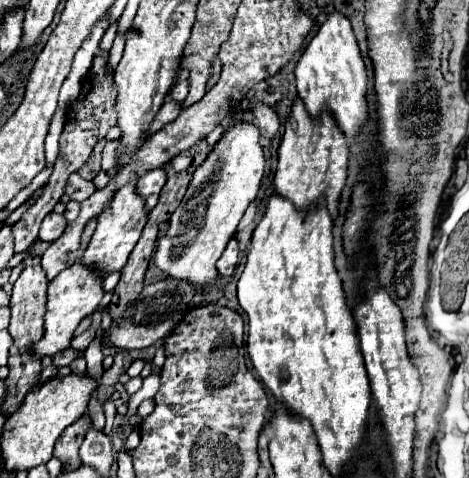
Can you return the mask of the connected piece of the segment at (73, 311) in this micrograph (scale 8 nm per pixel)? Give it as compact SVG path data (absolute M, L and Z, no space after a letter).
M74 263L72 267L62 271L48 285L48 311L44 315L44 337L38 343L34 343L32 353L42 359L68 349L78 323L96 311L102 295L104 295L102 279L98 277L96 271L82 267L82 263Z

